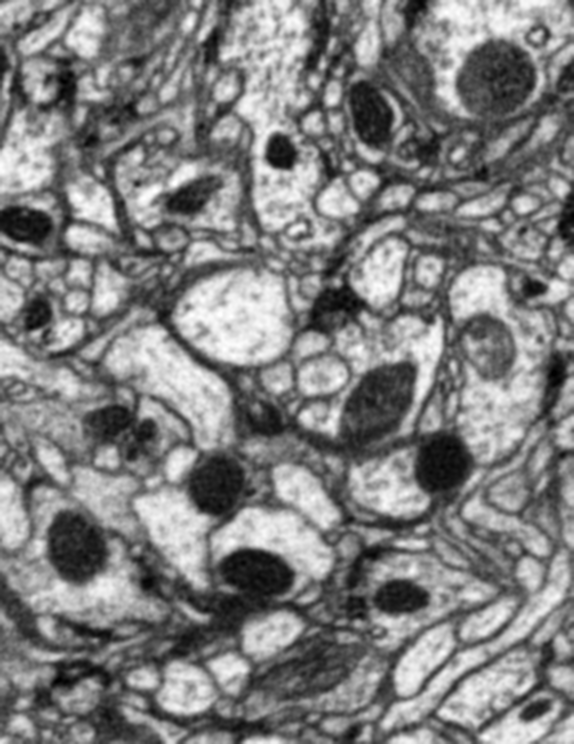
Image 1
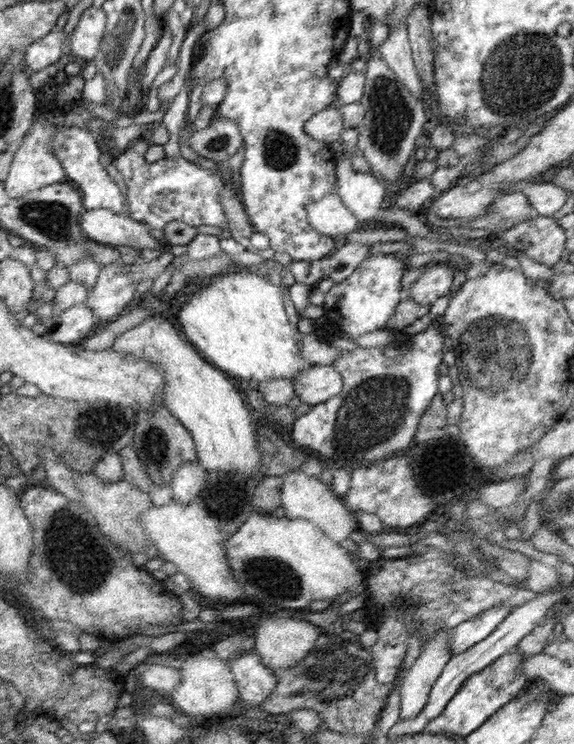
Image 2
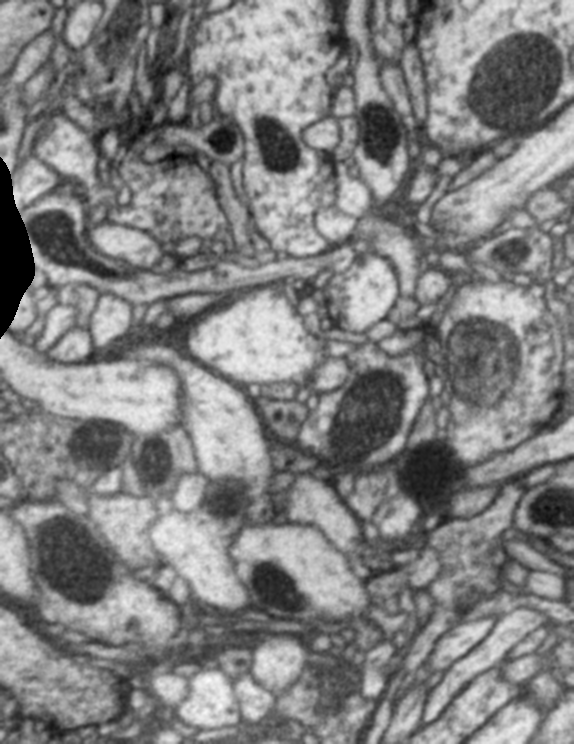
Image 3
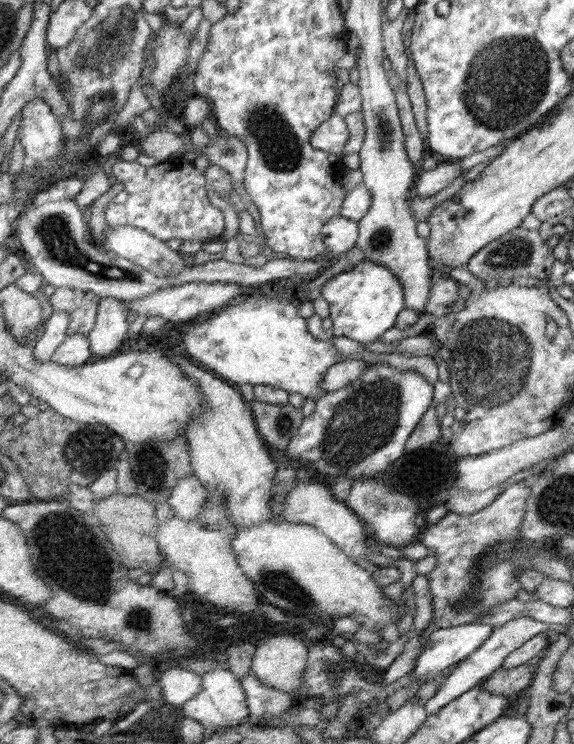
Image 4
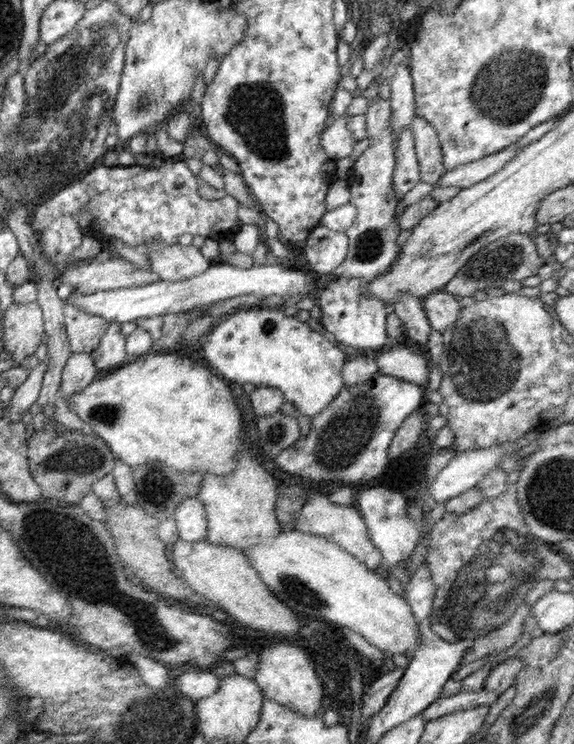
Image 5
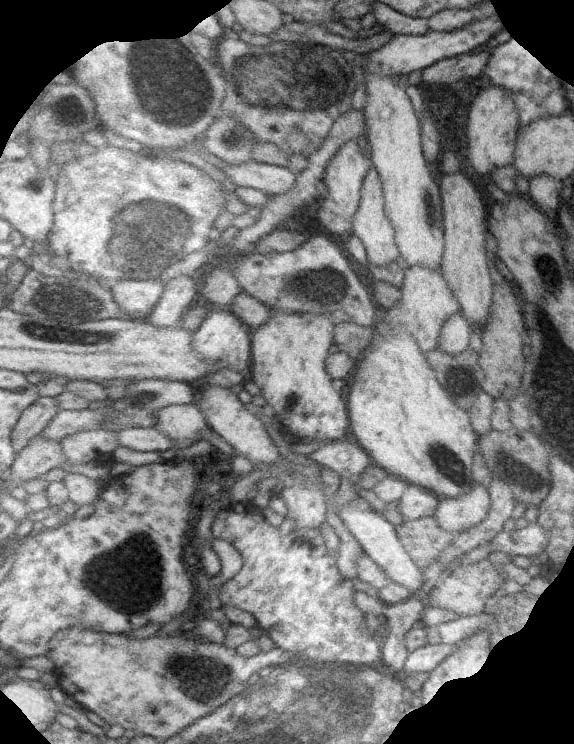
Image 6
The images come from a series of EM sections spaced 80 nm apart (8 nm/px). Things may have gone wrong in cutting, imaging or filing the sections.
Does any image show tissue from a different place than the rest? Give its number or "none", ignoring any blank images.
none

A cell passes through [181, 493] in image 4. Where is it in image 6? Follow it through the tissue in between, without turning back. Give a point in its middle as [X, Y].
[454, 332]

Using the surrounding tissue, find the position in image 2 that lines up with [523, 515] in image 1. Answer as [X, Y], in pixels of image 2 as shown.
[529, 514]

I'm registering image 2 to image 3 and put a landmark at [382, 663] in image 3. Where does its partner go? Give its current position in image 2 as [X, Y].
[391, 650]

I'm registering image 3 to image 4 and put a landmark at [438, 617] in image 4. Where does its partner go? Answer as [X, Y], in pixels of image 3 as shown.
[437, 621]

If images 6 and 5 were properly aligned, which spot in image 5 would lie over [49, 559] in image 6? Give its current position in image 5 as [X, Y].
[316, 73]

